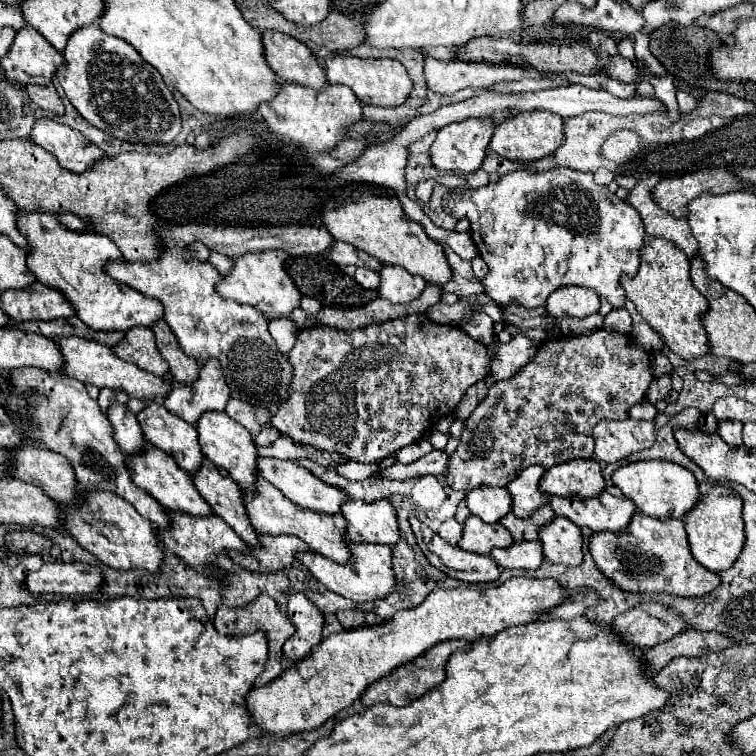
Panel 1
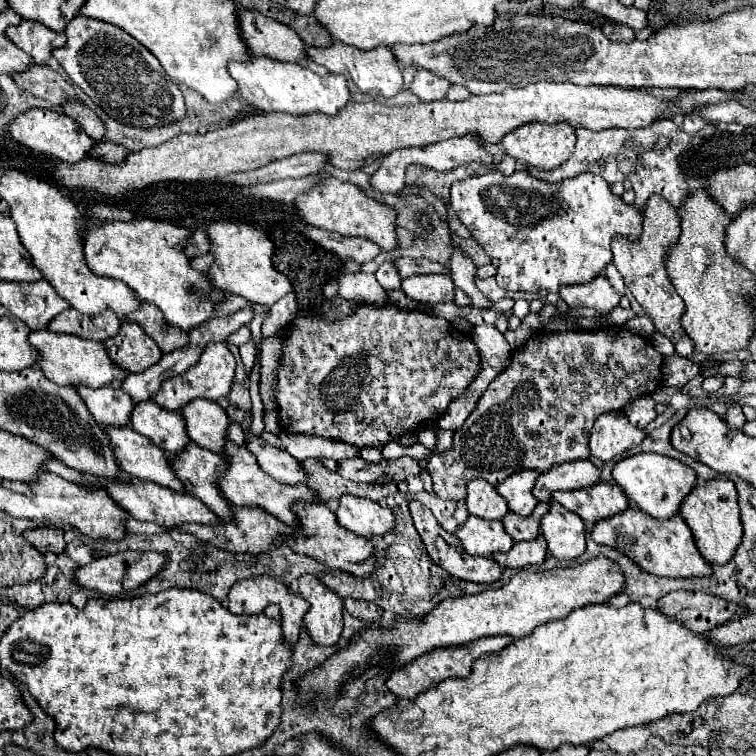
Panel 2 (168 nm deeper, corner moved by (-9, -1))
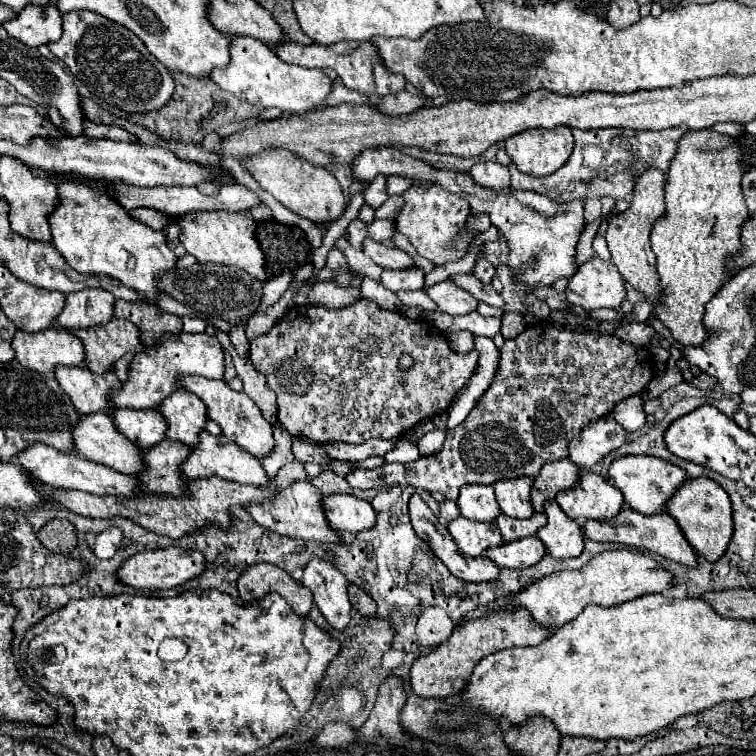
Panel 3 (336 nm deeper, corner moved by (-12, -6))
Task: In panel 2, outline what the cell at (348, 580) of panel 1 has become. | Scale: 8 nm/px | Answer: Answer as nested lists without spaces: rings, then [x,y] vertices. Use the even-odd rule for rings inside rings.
[[[295,504],[293,508],[297,510],[297,518],[303,526],[301,532],[295,532],[297,536],[285,538],[285,544],[293,552],[309,556],[309,558],[325,564],[331,570],[341,570],[341,572],[347,572],[355,578],[369,578],[375,572],[377,558],[375,558],[373,542],[345,530],[337,522],[337,516],[325,504]]]

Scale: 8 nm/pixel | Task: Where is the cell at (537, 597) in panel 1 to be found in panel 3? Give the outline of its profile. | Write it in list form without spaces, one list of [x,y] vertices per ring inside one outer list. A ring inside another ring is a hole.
[[[616,549],[592,557],[578,571],[560,571],[536,581],[528,589],[520,591],[510,605],[526,607],[540,625],[554,629],[572,621],[578,613],[582,613],[586,605],[594,603],[600,607],[614,607],[640,595],[662,593],[672,587],[672,581],[674,575],[668,569],[660,567],[652,557],[630,549]]]

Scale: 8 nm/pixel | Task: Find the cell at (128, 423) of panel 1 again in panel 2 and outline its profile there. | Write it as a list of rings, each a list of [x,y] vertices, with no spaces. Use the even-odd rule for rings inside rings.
[[[103,386],[103,388],[77,388],[81,398],[85,400],[89,412],[97,420],[99,426],[119,426],[125,428],[129,426],[131,412],[135,408],[131,396],[125,396],[119,388]]]

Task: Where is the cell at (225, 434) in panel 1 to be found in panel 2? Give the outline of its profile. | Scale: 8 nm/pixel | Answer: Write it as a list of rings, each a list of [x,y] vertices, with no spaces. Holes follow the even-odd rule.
[[[197,398],[189,402],[189,406],[181,410],[181,414],[185,418],[189,438],[197,446],[207,448],[215,454],[225,452],[225,444],[229,440],[227,430],[231,422],[221,404],[205,400],[205,398]]]

